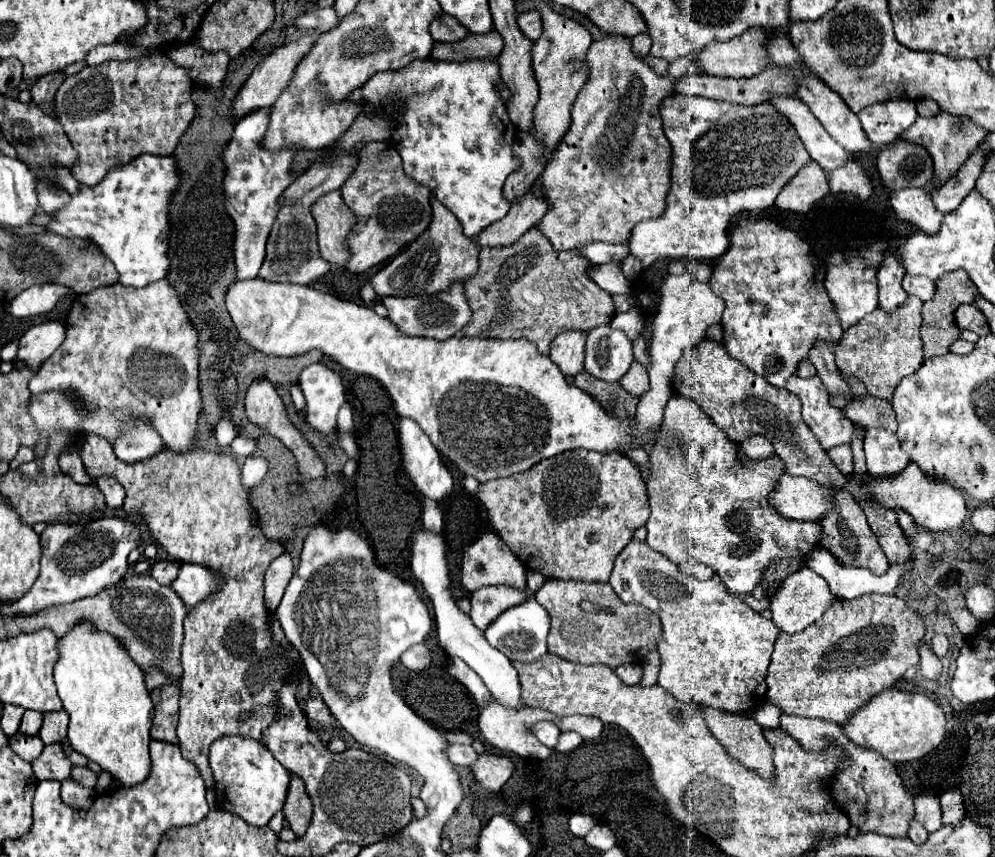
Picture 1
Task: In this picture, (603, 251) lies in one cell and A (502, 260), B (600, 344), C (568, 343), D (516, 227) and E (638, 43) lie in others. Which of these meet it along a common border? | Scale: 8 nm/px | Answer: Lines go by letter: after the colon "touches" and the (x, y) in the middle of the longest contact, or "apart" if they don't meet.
A: touches (582, 257)
B: apart
C: apart
D: apart
E: apart

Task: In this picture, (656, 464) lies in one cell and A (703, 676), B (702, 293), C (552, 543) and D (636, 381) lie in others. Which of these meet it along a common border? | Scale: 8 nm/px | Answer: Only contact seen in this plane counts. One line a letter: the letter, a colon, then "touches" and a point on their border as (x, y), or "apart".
A: touches (660, 553)
B: touches (664, 408)
C: touches (647, 502)
D: apart

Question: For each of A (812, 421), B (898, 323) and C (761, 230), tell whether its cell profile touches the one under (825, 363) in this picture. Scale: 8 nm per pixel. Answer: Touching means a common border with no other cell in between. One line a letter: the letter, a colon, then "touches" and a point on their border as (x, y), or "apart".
A: touches (823, 384)
B: touches (836, 364)
C: touches (816, 344)

